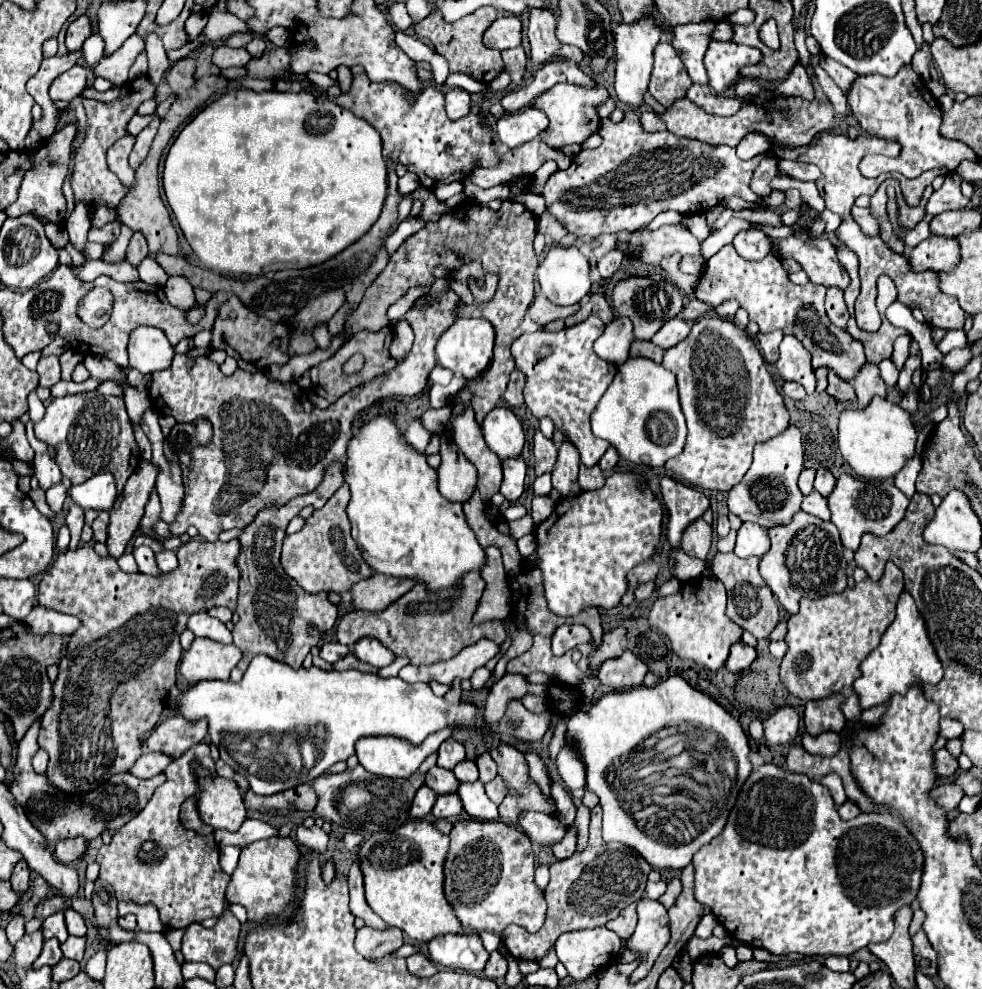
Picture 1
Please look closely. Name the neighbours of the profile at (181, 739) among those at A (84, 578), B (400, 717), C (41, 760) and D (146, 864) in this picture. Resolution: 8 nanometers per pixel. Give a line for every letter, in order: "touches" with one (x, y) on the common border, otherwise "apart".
A: touches (147, 736)
B: touches (196, 720)
C: apart
D: touches (189, 748)

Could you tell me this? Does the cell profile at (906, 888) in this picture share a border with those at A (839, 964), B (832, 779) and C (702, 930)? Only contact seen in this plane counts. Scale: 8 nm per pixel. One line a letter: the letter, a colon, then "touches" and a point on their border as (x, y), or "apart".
A: touches (834, 955)
B: touches (829, 792)
C: touches (713, 916)

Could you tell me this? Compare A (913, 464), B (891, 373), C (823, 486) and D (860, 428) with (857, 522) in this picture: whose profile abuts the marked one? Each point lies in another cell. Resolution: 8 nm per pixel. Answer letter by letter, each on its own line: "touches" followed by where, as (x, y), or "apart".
A: touches (899, 488)
B: apart
C: touches (833, 488)
D: touches (870, 479)

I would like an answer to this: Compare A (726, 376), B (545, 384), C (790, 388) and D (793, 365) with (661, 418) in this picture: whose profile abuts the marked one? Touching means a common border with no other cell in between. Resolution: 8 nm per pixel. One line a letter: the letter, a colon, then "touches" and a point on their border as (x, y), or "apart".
A: touches (677, 387)
B: touches (595, 407)
C: apart
D: apart

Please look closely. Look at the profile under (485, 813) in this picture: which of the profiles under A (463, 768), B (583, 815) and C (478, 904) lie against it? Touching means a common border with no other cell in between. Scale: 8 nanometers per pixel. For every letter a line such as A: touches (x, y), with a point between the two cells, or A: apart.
A: touches (468, 781)
B: apart
C: touches (483, 820)

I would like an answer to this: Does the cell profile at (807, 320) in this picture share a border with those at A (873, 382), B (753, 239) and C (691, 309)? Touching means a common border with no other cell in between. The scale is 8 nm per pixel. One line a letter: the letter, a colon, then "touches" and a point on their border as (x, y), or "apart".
A: touches (857, 371)
B: touches (752, 259)
C: touches (704, 302)

